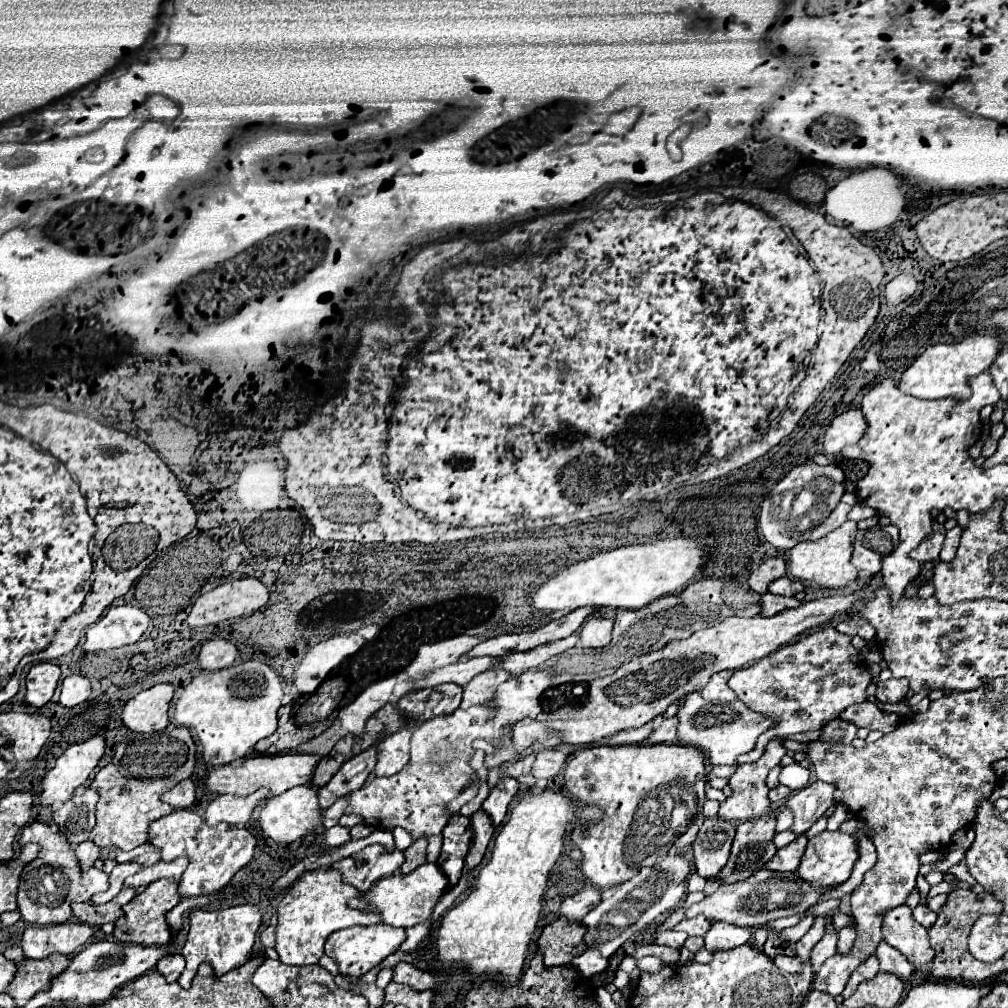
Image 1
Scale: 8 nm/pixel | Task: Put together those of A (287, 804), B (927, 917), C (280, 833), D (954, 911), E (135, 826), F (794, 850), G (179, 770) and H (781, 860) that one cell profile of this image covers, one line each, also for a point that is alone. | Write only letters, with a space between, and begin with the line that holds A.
A C
B
D
E G
F H

